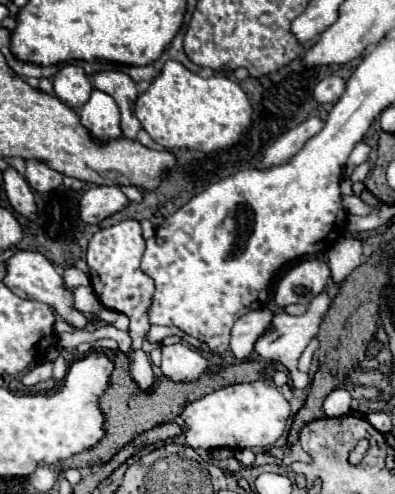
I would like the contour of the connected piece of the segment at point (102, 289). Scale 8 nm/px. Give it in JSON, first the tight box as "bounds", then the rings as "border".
{"bounds":[88,219,154,391],"border":[[[134,219],[120,221],[108,229],[100,229],[90,245],[88,245],[88,267],[90,267],[90,281],[92,287],[98,295],[98,299],[104,303],[104,307],[112,311],[126,313],[130,317],[130,337],[134,345],[134,363],[132,363],[132,377],[142,391],[150,391],[154,385],[154,373],[152,373],[152,363],[148,355],[142,349],[144,335],[150,327],[148,323],[148,307],[150,307],[150,297],[154,293],[154,283],[148,275],[140,271],[140,259],[144,253],[144,237],[140,231],[140,223]]]}

